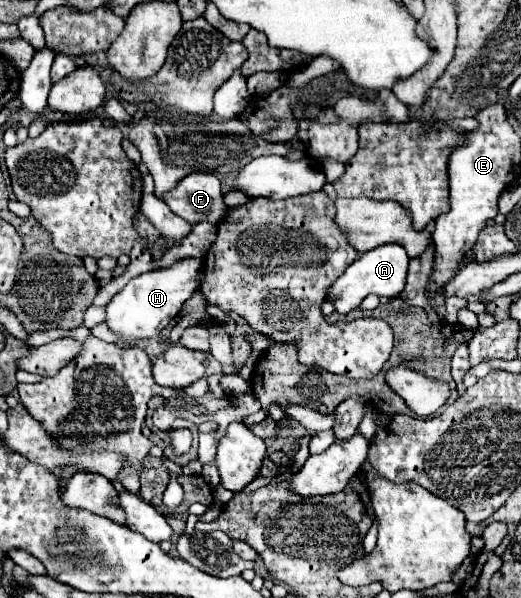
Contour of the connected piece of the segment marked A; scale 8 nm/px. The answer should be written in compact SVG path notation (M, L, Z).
M383 244L377 246L365 254L361 254L327 290L327 300L335 304L335 310L339 314L347 314L349 310L359 308L365 296L377 294L377 296L387 296L395 298L403 292L405 286L405 276L407 276L407 264L409 256L399 244Z

